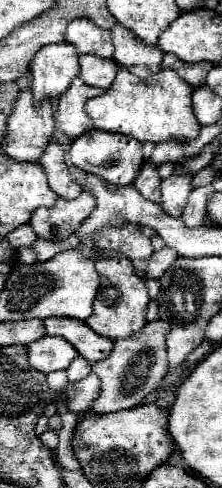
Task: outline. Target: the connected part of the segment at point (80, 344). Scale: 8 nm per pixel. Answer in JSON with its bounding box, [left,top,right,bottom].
[44,317,112,363]

